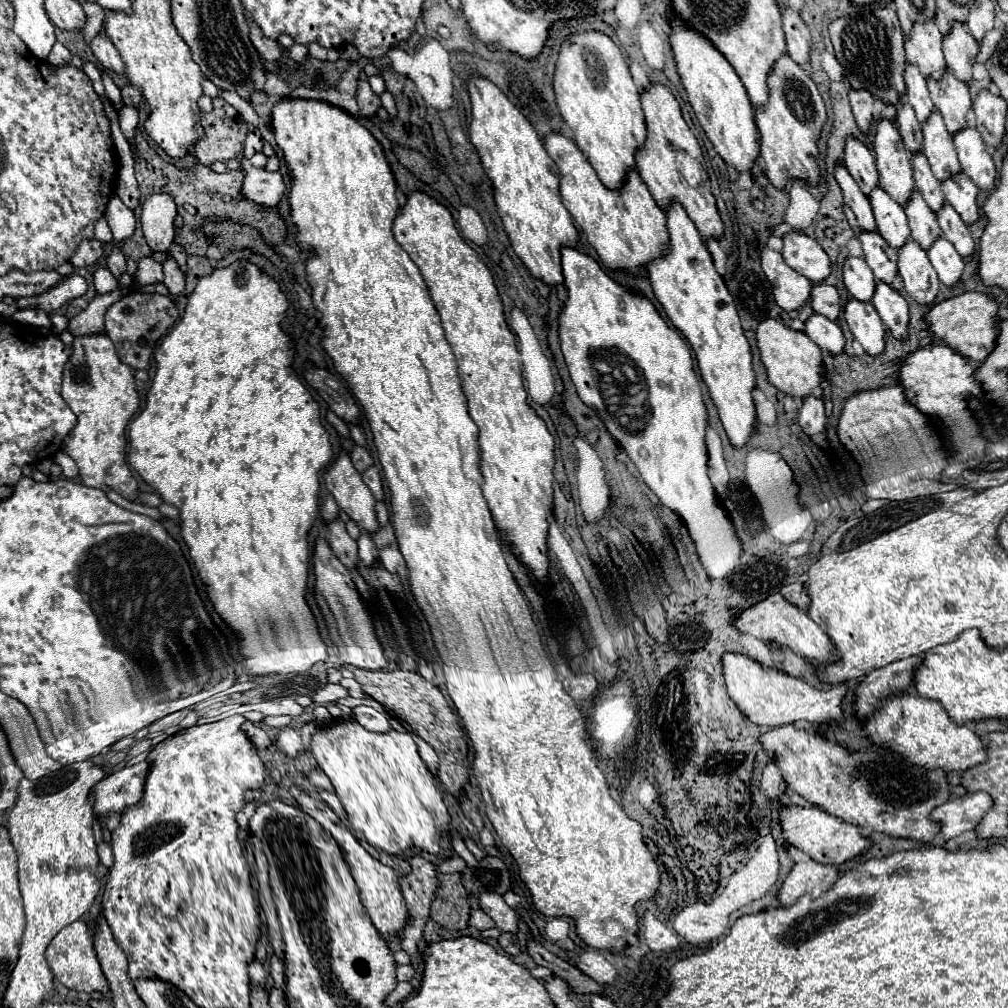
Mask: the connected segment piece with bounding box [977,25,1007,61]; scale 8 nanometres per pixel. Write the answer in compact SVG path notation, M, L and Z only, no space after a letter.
M1003 25L1003 27L993 27L987 35L985 35L985 39L983 39L983 43L979 45L979 61L987 61L989 57L991 57L991 53L995 53L995 49L997 49L997 43L1003 39L1007 35L1007 27Z

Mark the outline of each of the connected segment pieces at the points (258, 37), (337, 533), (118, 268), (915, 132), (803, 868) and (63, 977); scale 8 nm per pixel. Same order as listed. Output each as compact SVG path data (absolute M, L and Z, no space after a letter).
M247 19L247 21L249 21L249 29L251 29L251 41L253 41L255 49L261 53L261 57L267 59L267 61L271 61L271 63L279 61L281 55L283 55L281 53L281 45L277 41L273 41L273 39L267 39L261 33L259 25L255 25L255 21L251 21L251 19Z
M341 519L333 521L327 525L329 531L329 547L333 549L335 557L351 571L357 567L359 557L357 557L357 543L355 539L349 537L349 533L345 531L345 523Z
M115 247L115 249L111 251L111 255L109 255L109 259L107 259L107 269L113 273L115 279L119 279L121 273L125 273L125 257L123 257L121 249Z
M903 103L899 113L897 113L897 129L903 137L903 143L907 147L907 151L917 153L921 151L921 143L923 143L923 133L921 133L921 123L915 117L915 111L911 109L909 103Z
M813 859L795 863L779 889L779 901L781 905L793 905L803 895L821 897L835 885L837 877L839 867L835 865L825 865Z
M75 921L71 925L67 925L65 929L61 929L55 939L49 943L47 947L47 961L49 961L49 967L55 975L55 979L59 979L65 987L69 989L75 989L75 991L109 991L109 985L107 985L107 979L101 971L101 965L99 965L99 959L97 959L97 953L95 953L95 947L93 947L93 937L95 933L89 929L89 925L85 921Z

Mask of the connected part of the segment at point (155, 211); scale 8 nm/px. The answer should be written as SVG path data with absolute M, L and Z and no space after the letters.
M155 193L147 197L147 201L143 203L141 227L151 247L151 253L169 251L175 239L175 229L173 229L175 215L177 215L177 207L173 199L167 197L167 193Z

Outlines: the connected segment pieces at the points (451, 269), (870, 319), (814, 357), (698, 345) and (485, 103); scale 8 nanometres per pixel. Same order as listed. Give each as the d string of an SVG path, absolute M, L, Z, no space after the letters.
M415 191L407 197L405 207L399 211L393 233L397 243L409 253L411 261L419 267L435 309L441 315L441 323L445 329L445 339L449 341L457 363L459 375L463 379L463 391L469 403L469 415L479 427L479 447L481 447L481 473L485 477L483 495L487 499L489 511L493 515L495 527L501 535L501 541L507 549L531 571L531 575L541 583L549 585L549 545L547 517L553 513L553 465L555 465L555 439L547 429L547 423L535 413L527 403L527 391L523 385L523 369L519 361L519 351L515 345L515 335L511 333L503 303L495 289L493 277L487 265L477 257L477 253L461 239L451 213L431 199L429 195Z
M851 299L845 307L845 319L853 337L861 343L865 353L881 355L885 349L885 327L871 303Z
M765 319L757 327L757 343L761 351L761 361L767 369L769 383L773 383L779 391L791 397L803 399L803 397L815 395L817 399L823 399L821 379L827 377L823 367L823 355L821 355L821 349L803 331L789 329L775 319Z
M677 203L671 205L665 215L671 235L671 247L669 255L655 259L647 265L649 281L669 321L685 335L685 339L693 347L701 377L719 411L723 429L731 445L739 449L749 441L757 417L755 401L751 395L751 391L755 389L751 347L741 329L735 301L729 295L721 275L715 271L713 259L693 221Z
M471 77L469 93L471 93L471 109L473 109L469 137L471 137L471 143L475 145L475 149L479 151L483 169L487 171L487 175L493 181L497 211L501 215L503 227L513 245L513 251L525 263L525 267L531 271L531 275L535 279L543 281L549 287L563 285L561 247L577 247L579 233L573 225L569 211L563 207L561 197L559 197L559 169L553 163L553 159L547 155L543 141L537 137L531 123L521 115L521 111L505 97L505 93L497 85L493 85L491 81L487 81L483 77Z

